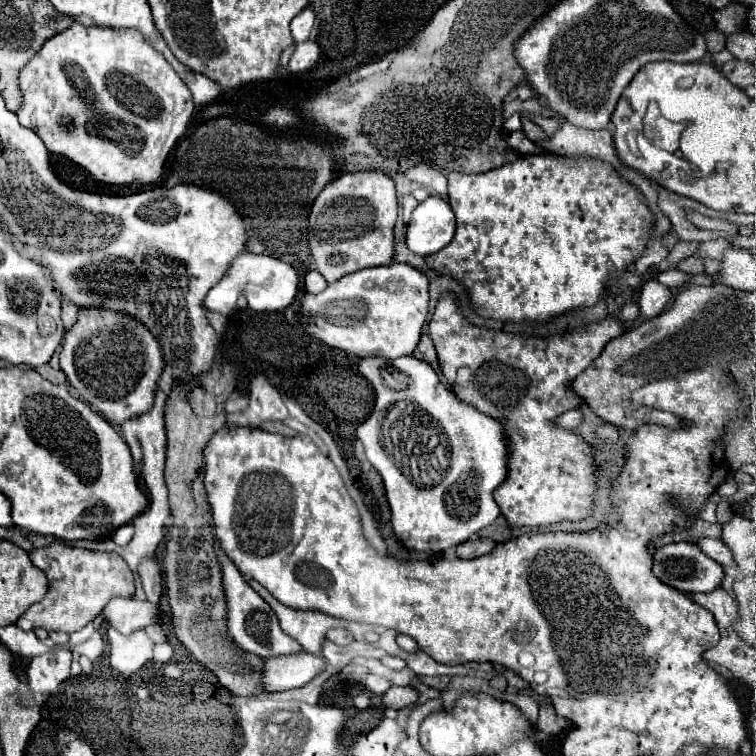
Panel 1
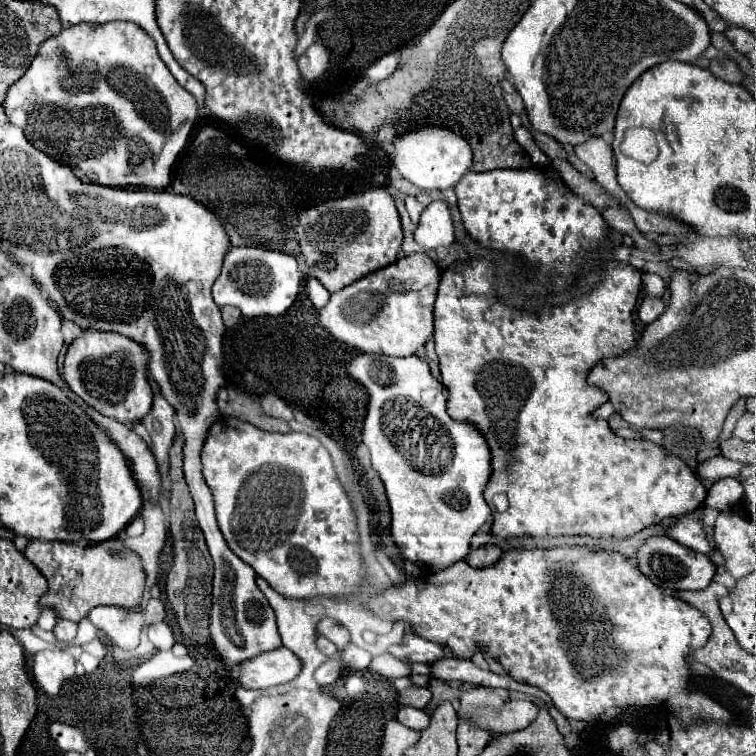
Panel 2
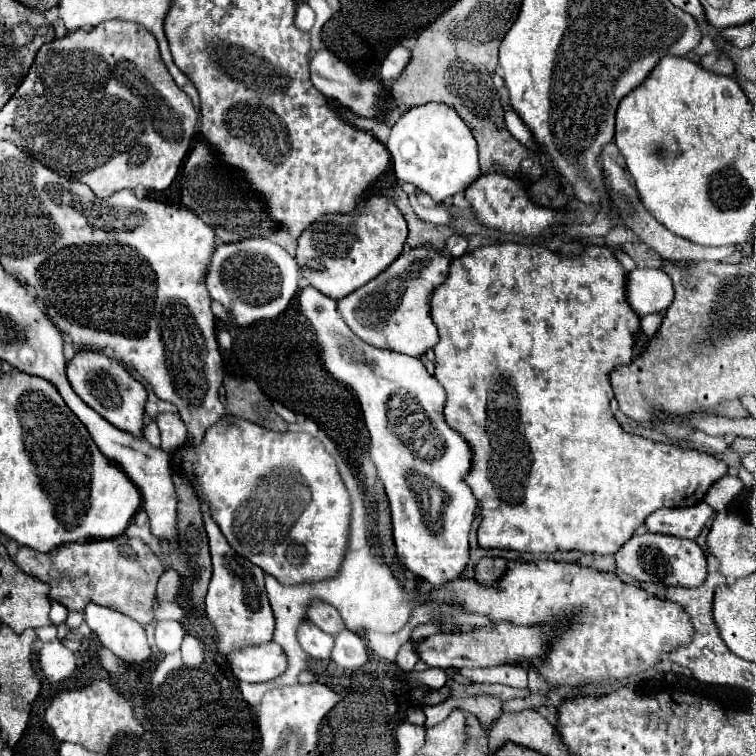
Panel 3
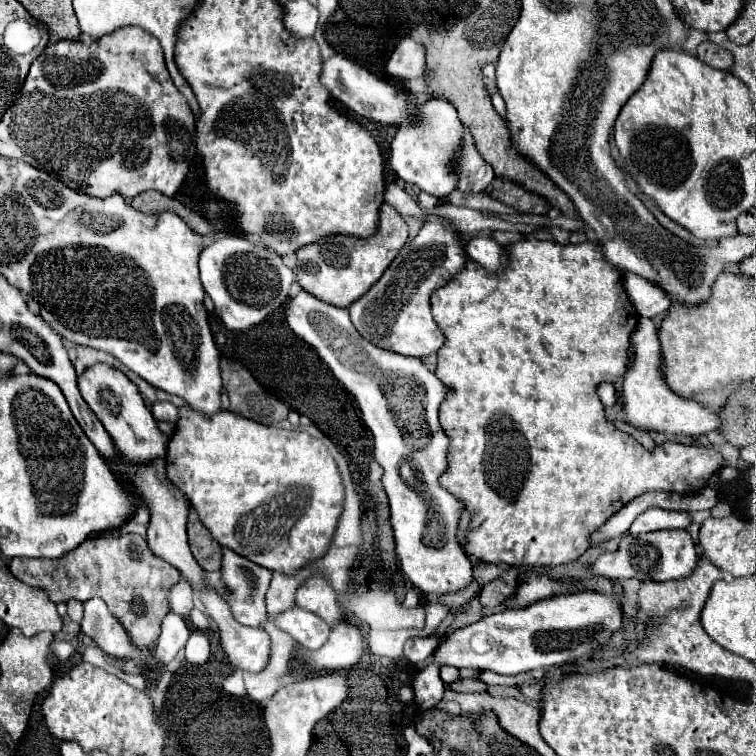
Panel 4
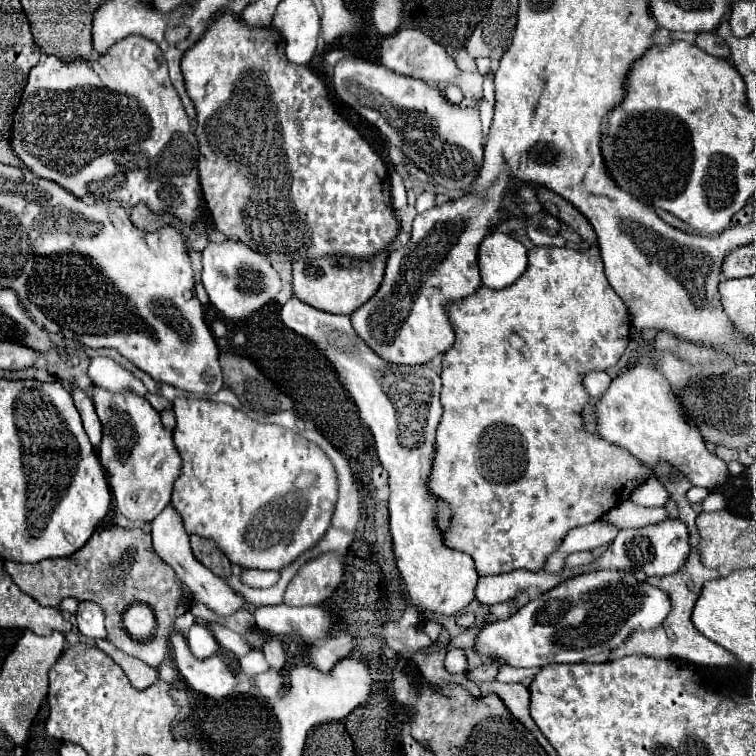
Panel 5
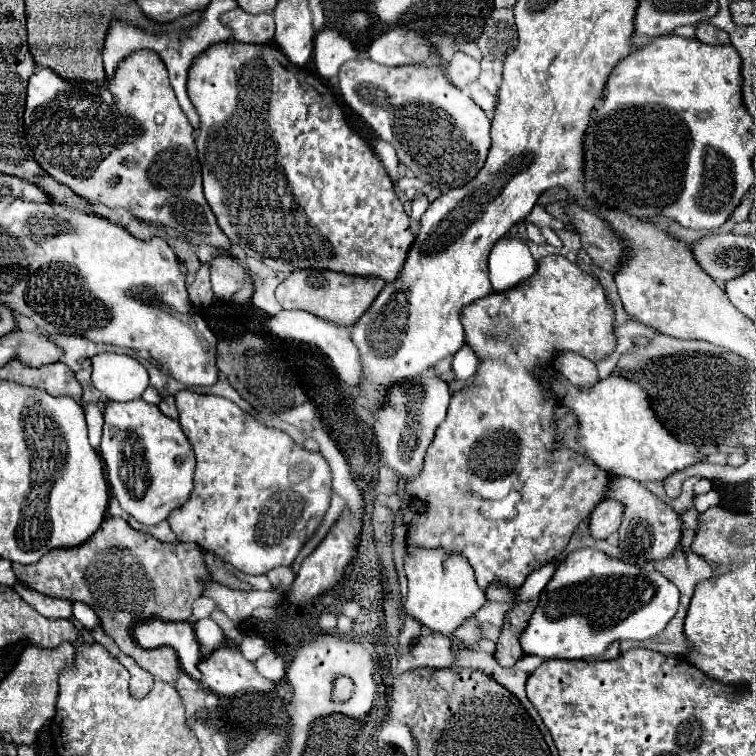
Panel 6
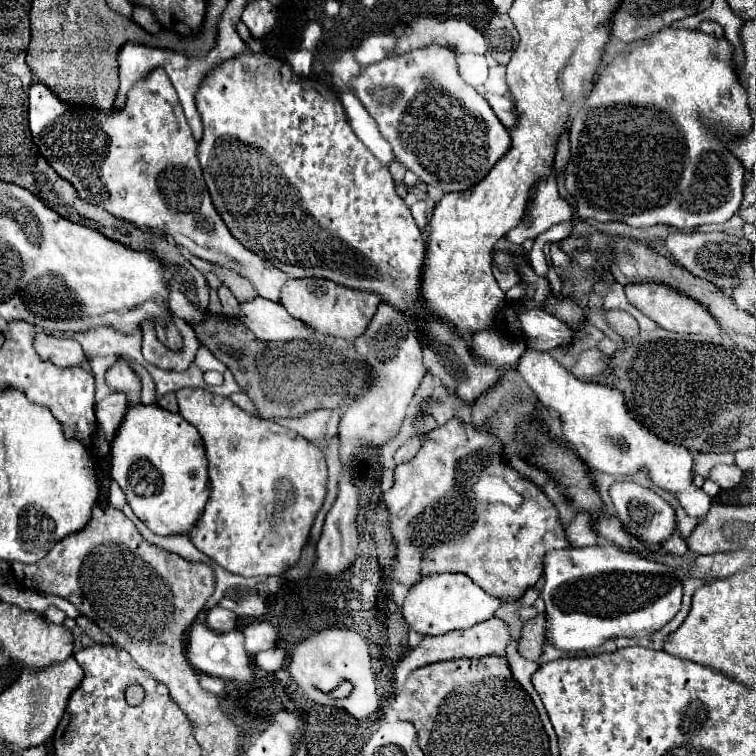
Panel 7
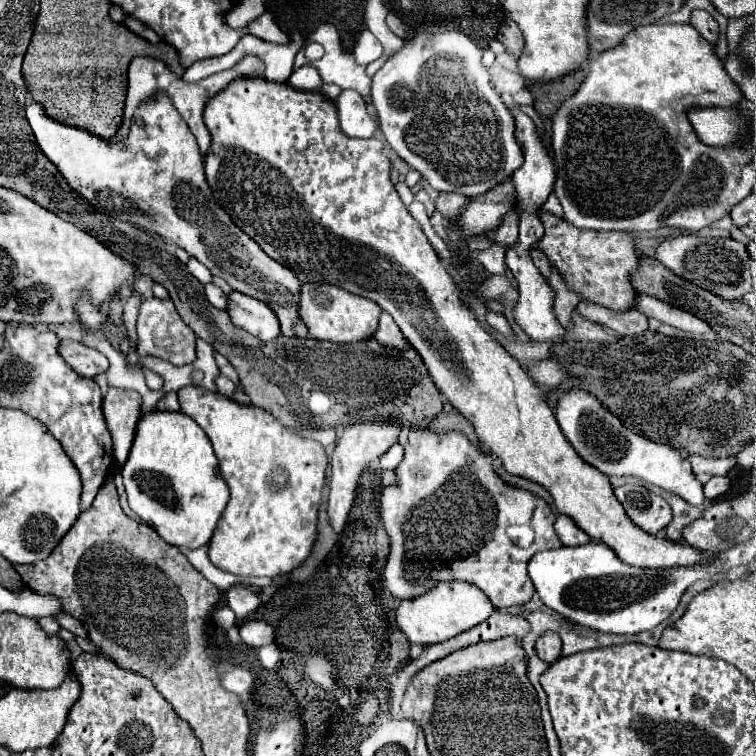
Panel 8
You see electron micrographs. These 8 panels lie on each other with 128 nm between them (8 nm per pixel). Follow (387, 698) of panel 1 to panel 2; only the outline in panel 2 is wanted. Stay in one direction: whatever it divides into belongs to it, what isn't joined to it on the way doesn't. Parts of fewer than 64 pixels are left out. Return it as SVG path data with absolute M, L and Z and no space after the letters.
M412 686L400 692L398 696L398 704L402 706L412 706L412 708L424 708L430 702L432 694L428 688L420 688L420 686Z

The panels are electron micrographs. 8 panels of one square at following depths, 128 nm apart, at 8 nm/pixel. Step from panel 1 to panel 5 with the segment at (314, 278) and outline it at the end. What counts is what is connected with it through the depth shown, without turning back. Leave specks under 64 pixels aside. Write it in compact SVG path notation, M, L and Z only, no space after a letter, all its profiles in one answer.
M290 298L282 306L282 320L290 330L308 338L310 342L314 342L322 350L322 354L330 360L330 364L338 372L340 382L344 384L348 394L354 398L354 402L360 410L360 418L364 420L364 424L374 434L376 454L380 458L380 464L388 472L390 532L392 532L392 540L394 540L396 566L398 566L398 570L406 582L410 602L418 610L432 610L432 612L438 612L444 616L452 616L454 612L466 608L474 598L478 572L474 568L474 560L468 554L456 552L444 544L444 532L436 524L436 512L438 512L436 502L438 502L438 498L434 494L430 494L430 488L428 488L428 478L432 472L432 462L434 462L434 452L436 452L436 426L438 426L440 416L442 416L442 404L438 398L440 376L434 370L430 370L426 364L404 366L404 364L384 362L354 332L348 316L338 316L338 314L318 310L318 308L306 304L298 298Z

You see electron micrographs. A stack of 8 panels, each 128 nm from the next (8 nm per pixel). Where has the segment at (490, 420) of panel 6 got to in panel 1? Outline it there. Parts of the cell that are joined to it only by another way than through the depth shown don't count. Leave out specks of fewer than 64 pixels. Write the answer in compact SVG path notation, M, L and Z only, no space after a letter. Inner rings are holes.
M450 294L440 296L428 324L428 334L438 352L442 374L452 384L456 396L462 396L464 402L500 420L508 430L508 478L494 492L494 500L510 526L550 526L562 520L590 516L596 492L592 450L578 434L556 428L552 420L582 402L570 388L572 378L586 370L606 342L622 332L618 320L608 318L592 324L588 330L580 328L564 336L520 338L464 322L454 298ZM460 366L472 370L472 382L466 386L456 384L456 370Z

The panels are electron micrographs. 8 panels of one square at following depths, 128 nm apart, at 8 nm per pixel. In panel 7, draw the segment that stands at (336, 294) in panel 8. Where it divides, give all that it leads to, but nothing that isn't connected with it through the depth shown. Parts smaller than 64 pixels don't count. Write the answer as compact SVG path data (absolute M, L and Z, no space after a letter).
M290 278L280 292L280 304L288 310L290 316L300 318L316 328L324 336L336 336L354 340L368 326L380 298L374 292L362 292L348 286L338 286L322 278Z

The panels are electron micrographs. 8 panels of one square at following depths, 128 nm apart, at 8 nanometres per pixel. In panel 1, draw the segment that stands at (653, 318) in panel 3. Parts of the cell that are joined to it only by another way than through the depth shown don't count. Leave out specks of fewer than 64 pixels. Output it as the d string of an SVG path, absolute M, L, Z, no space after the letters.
M648 280L640 292L640 310L642 310L642 316L644 318L654 318L658 316L664 306L668 304L668 300L672 298L670 294L670 288L660 284L660 282L654 282L654 280Z

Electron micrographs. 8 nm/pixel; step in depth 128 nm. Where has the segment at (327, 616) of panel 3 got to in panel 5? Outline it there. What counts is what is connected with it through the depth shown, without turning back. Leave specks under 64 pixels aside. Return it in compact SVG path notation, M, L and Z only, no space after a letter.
M322 554L304 564L288 584L284 604L288 606L318 606L324 604L342 580L342 560L336 554Z

